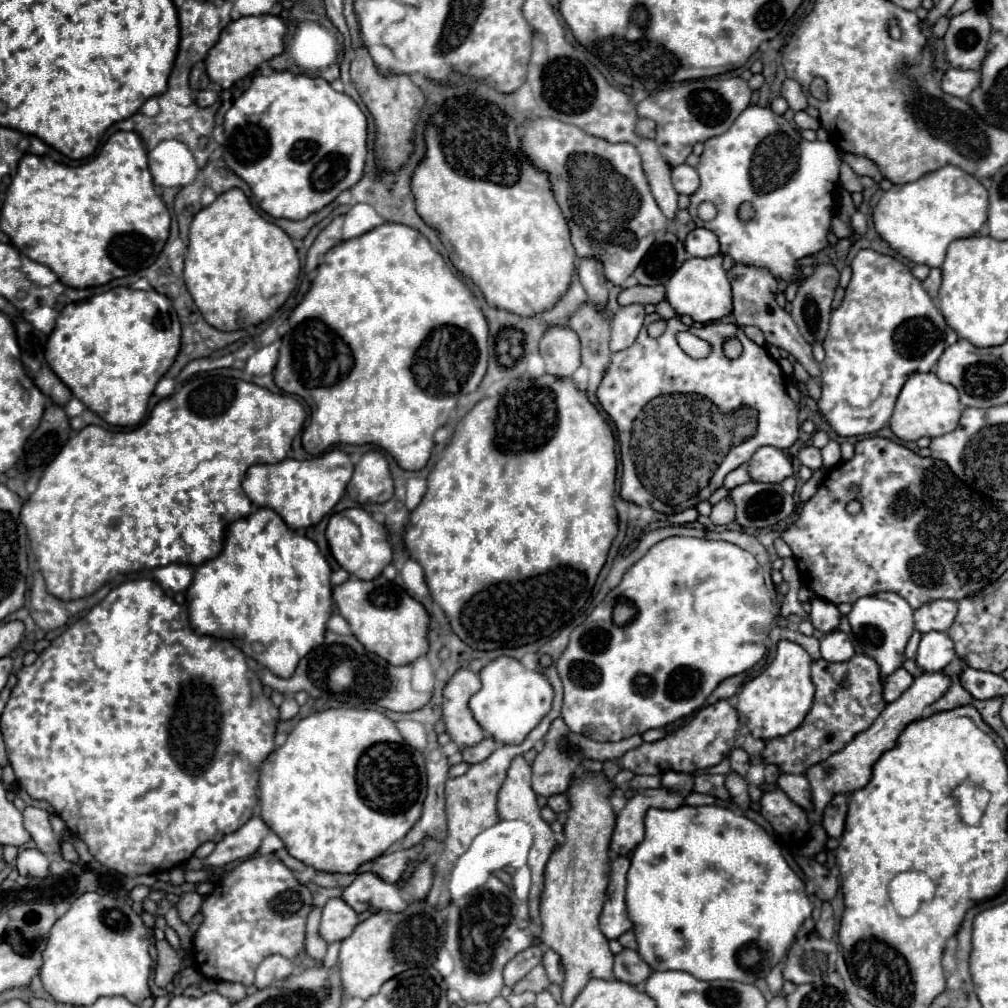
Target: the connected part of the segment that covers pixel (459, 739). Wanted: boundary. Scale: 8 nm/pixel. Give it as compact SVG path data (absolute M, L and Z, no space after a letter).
M457 670L455 676L443 688L443 720L445 732L449 734L451 742L459 748L475 746L485 738L483 728L475 724L471 710L467 708L469 698L481 688L481 680L471 670Z

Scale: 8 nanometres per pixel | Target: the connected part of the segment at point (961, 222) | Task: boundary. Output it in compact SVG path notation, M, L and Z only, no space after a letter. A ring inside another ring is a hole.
M943 166L915 182L887 190L873 210L873 224L877 234L907 260L939 268L945 260L945 250L953 240L969 238L985 224L987 200L987 190L979 180L957 166ZM957 178L967 180L969 190L965 194L955 192Z

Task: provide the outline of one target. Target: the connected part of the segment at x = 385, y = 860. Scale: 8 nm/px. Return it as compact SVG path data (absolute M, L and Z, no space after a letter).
M397 850L397 852L387 852L383 856L379 856L375 862L373 862L373 868L371 872L377 874L381 880L385 882L397 882L399 876L405 872L405 866L409 862L409 852L407 850Z

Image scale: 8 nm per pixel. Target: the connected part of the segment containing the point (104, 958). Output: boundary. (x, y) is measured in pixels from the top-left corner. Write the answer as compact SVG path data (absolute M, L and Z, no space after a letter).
M95 892L79 896L53 924L43 950L43 988L61 1004L91 1006L99 996L123 996L133 1004L151 998L149 932L127 902Z

